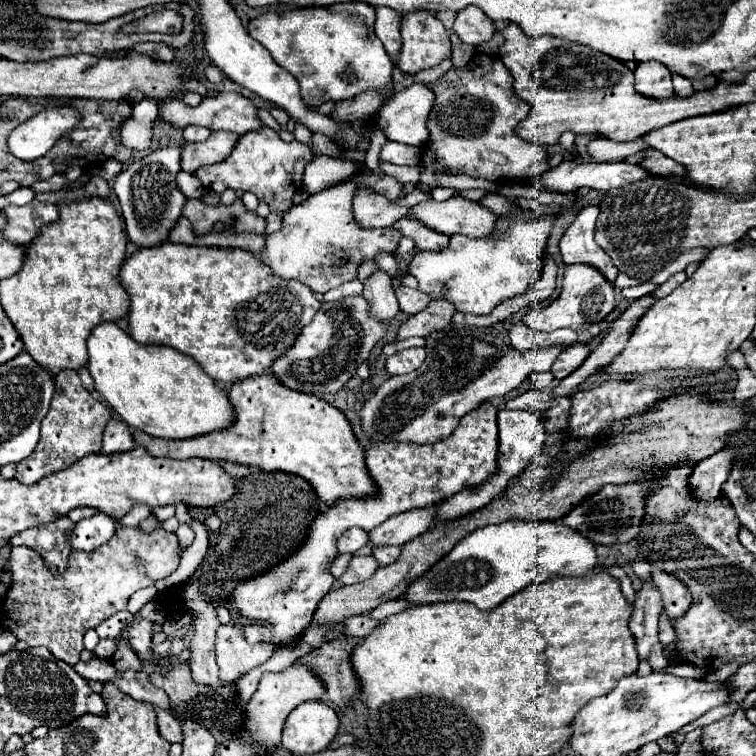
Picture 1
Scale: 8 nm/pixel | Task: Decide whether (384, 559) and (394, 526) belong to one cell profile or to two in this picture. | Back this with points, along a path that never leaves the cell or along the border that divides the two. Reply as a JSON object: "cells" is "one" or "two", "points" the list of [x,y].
{"cells":"two","points":[[373,548],[389,545],[402,546]]}

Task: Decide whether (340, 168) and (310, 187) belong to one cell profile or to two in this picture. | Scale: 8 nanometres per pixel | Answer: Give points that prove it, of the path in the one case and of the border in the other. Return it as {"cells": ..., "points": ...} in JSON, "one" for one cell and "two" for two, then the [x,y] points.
{"cells":"one","points":[[325,175]]}

